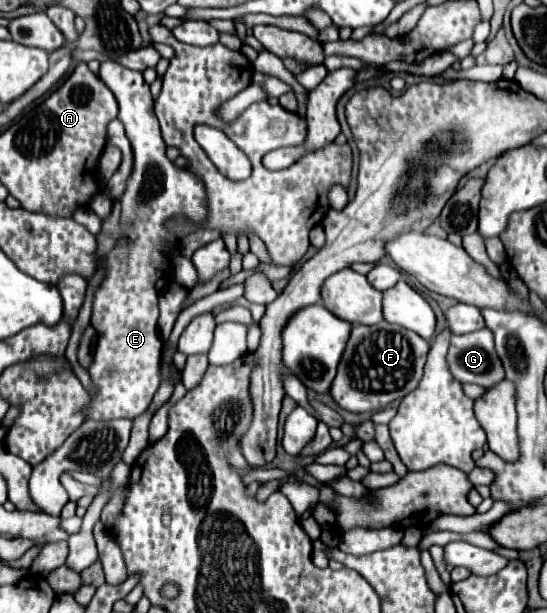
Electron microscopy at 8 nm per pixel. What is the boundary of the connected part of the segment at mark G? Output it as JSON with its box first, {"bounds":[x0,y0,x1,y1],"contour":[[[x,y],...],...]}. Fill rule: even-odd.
{"bounds":[446,329,504,387],"contour":[[[488,329],[452,335],[446,363],[452,377],[460,383],[492,387],[504,379],[504,369],[494,349],[494,335]]]}

